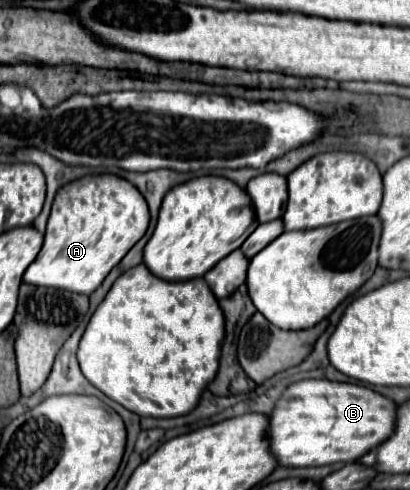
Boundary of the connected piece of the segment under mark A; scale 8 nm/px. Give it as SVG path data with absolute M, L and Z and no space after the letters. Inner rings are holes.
M87 174L59 188L47 222L45 244L23 274L23 282L61 286L79 294L95 292L113 266L143 238L149 226L149 206L131 182L115 174Z

